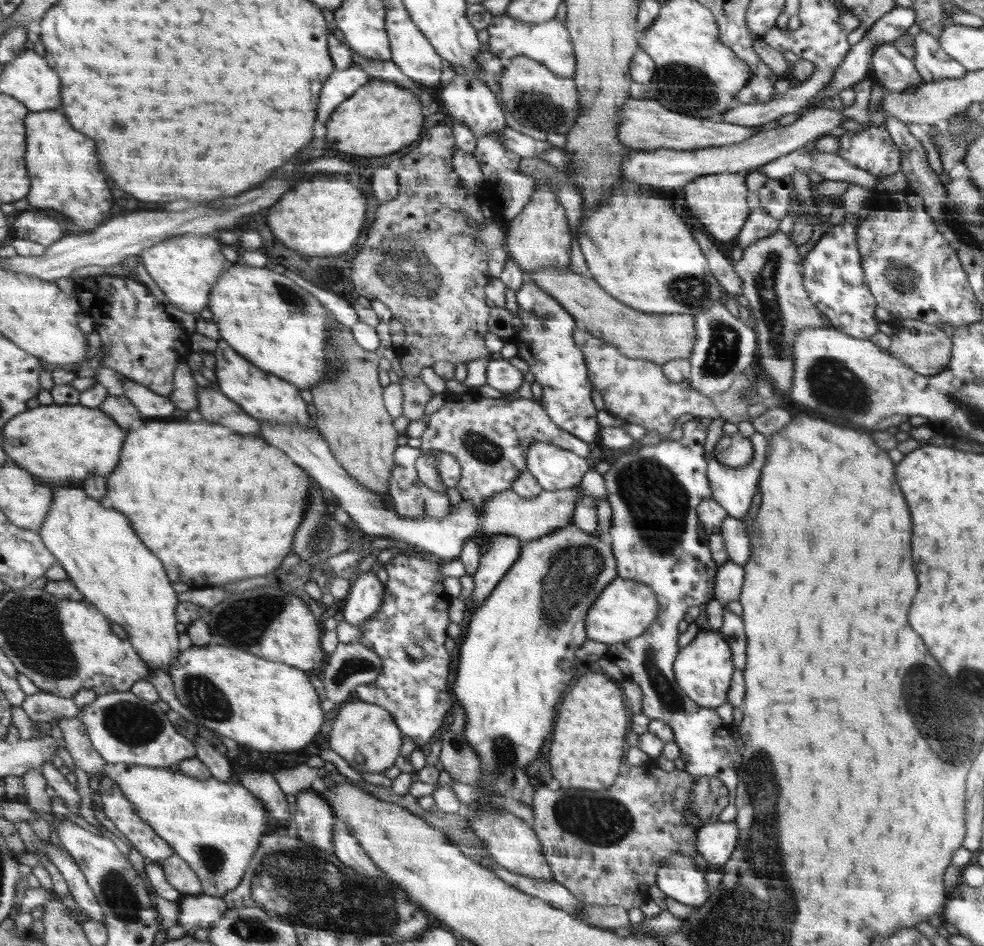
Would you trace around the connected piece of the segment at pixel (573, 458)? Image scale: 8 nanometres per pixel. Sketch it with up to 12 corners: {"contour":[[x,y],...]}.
{"contour":[[552,443],[528,445],[527,468],[543,490],[580,484],[586,457]]}

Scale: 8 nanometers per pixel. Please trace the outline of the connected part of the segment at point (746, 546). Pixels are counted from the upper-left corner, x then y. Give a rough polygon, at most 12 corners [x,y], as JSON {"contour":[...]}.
{"contour":[[726,515],[720,533],[729,560],[746,565],[746,524]]}

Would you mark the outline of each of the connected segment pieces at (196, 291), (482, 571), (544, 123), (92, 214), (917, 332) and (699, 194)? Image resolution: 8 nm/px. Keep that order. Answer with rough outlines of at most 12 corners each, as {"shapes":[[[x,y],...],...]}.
{"shapes":[[[176,236],[141,254],[181,310],[202,312],[226,270],[220,240]],[[481,538],[472,600],[481,605],[520,558],[520,539]],[[516,55],[502,71],[508,127],[547,140],[580,115],[579,89]],[[62,110],[30,111],[36,208],[86,232],[114,194],[96,140]],[[892,322],[887,352],[922,376],[948,367],[952,330]],[[747,173],[696,178],[686,210],[713,240],[732,241],[748,219]]]}

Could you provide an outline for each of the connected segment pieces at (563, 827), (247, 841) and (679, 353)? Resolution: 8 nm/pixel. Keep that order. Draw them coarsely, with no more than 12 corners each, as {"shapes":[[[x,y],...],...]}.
{"shapes":[[[652,760],[610,788],[536,784],[553,880],[631,912],[730,799]],[[108,766],[138,815],[225,897],[268,830],[240,783]],[[570,268],[525,280],[595,338],[662,366],[690,358],[695,316],[642,312]]]}

